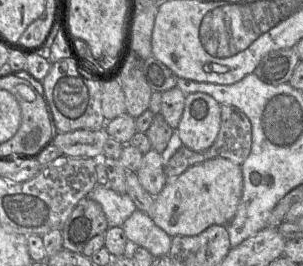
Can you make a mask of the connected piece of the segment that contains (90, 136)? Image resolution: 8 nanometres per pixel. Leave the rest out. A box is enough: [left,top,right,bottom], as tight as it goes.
[51,128,109,158]

